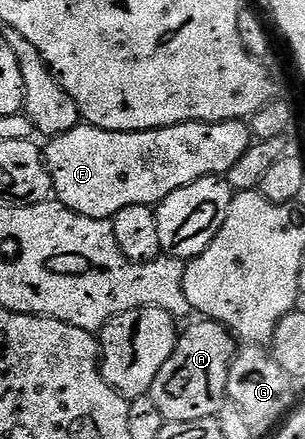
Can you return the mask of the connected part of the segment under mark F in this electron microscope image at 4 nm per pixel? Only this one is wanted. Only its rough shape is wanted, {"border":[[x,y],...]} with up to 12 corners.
{"border":[[242,119],[80,125],[45,147],[54,198],[114,219],[253,142]]}

